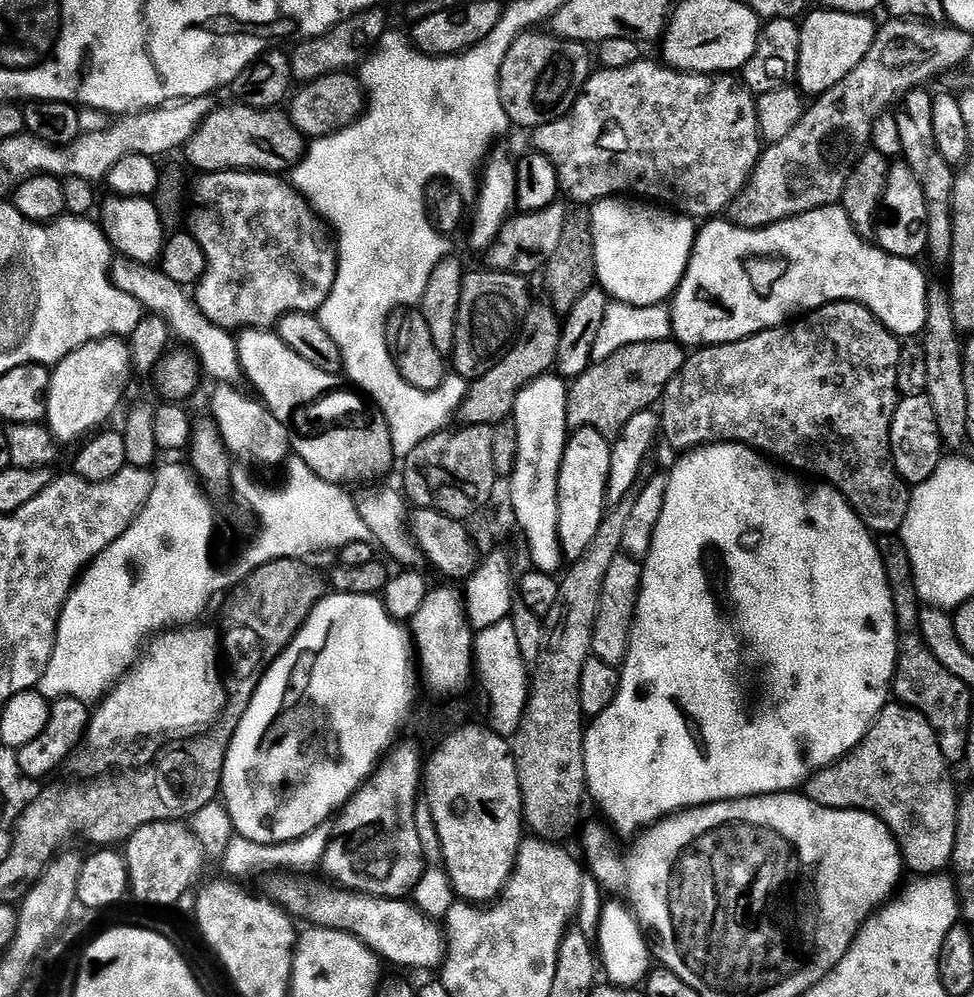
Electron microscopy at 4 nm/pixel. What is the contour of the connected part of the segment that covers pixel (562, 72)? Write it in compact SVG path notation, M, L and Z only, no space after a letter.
M543 31L526 32L510 46L510 54L506 54L506 62L502 62L500 71L500 101L506 110L511 123L517 128L535 130L562 118L574 106L574 102L584 91L584 84L594 71L594 56L589 45L579 44L573 40L559 40L557 36L545 34Z

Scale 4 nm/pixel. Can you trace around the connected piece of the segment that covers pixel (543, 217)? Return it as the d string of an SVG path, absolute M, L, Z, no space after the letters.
M557 202L546 206L541 212L520 212L508 217L507 222L498 230L498 238L483 253L484 260L493 272L505 272L515 276L532 278L550 262L558 241L562 239L562 226L566 226L569 209Z

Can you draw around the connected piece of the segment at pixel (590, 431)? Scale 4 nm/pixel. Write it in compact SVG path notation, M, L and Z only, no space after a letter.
M577 428L568 437L558 474L558 538L565 561L571 562L586 554L586 546L594 542L598 526L606 511L606 486L610 478L609 437L593 428Z

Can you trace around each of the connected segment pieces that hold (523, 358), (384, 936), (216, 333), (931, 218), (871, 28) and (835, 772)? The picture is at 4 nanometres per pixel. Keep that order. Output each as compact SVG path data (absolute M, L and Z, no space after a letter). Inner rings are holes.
M537 303L529 311L518 339L504 353L504 357L496 363L494 370L482 374L480 380L473 380L469 383L466 398L460 401L458 419L461 425L490 424L495 426L501 421L507 421L513 415L520 391L531 380L549 375L555 369L562 320L547 303L539 304Z
M276 874L272 880L275 903L297 921L308 920L313 928L348 932L362 942L381 961L400 968L436 968L444 962L446 936L441 925L425 916L415 903L395 896L371 896L341 888L327 879L299 880L296 874ZM408 903L408 904L407 904ZM300 919L300 920L299 920Z
M118 256L110 267L112 284L118 286L123 293L130 294L145 311L159 314L167 321L173 335L184 340L195 354L203 373L216 380L215 383L233 385L243 379L241 362L238 358L237 339L224 328L210 322L195 301L188 295L183 285L167 278L164 272L154 266L136 263L133 260Z
M927 87L912 88L899 97L894 108L896 125L902 138L902 150L900 156L903 163L914 170L914 178L918 178L918 186L922 186L922 194L928 203L928 229L929 257L932 256L938 262L948 262L952 257L954 238L952 237L952 195L954 194L954 182L956 172L953 165L938 154L938 142L934 142L934 106L932 105L933 93L927 92Z
M809 11L803 17L800 24L800 53L796 55L794 80L801 93L808 98L821 96L826 90L838 86L838 82L842 82L842 78L846 78L846 74L850 74L850 70L862 62L862 58L866 58L878 31L877 21L872 21L871 15L819 11Z
M899 702L889 703L882 711L876 715L875 722L870 726L870 730L862 738L862 742L853 752L848 752L841 760L835 760L830 766L820 768L812 773L812 777L805 780L802 785L803 795L809 796L818 806L827 808L855 808L858 812L869 812L874 814L882 821L890 831L892 837L898 842L900 847L900 857L904 859L905 869L917 877L934 876L943 873L951 865L952 855L954 854L954 834L956 833L956 805L958 803L958 791L952 785L952 776L950 773L948 759L942 754L940 743L936 737L936 731L930 726L930 722L918 710L907 708Z

